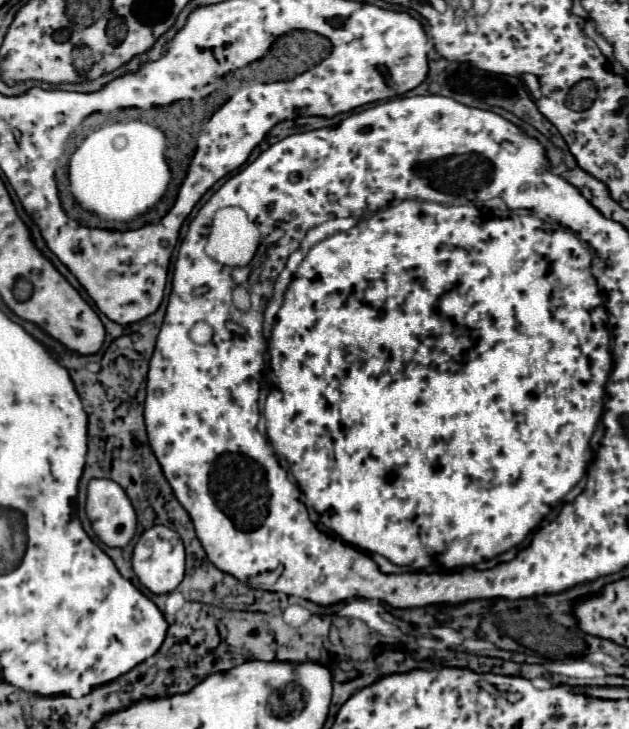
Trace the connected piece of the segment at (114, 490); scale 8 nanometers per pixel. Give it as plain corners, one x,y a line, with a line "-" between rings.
90,480
86,514
96,536
106,546
124,548
136,534
136,512
132,502
114,480

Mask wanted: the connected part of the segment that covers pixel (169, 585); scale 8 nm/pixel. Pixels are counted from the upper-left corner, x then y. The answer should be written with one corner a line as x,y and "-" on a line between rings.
152,526
146,530
132,554
132,566
140,582
154,594
168,594
172,592
184,578
184,544
180,536
166,528
166,526

